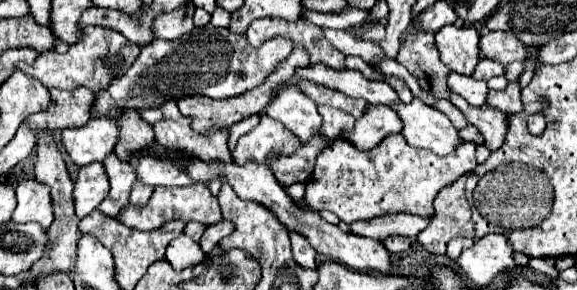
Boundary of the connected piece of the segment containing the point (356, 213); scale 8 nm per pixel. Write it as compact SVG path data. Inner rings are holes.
M402 134L386 136L382 144L370 152L362 152L344 140L336 140L318 154L316 170L306 182L304 198L310 210L330 210L346 224L356 220L372 220L374 216L382 216L386 212L432 216L434 196L458 180L458 176L464 176L476 168L478 162L474 158L474 150L476 144L466 142L450 156L438 156L434 152L408 146Z

